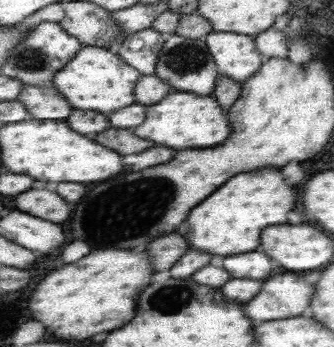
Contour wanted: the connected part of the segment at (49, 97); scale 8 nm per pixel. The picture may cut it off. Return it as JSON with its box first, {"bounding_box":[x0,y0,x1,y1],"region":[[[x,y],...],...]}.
{"bounding_box":[17,84,72,119],"region":[[[23,84],[22,97],[17,97],[28,107],[34,119],[66,119],[72,113],[70,103],[56,89],[42,89]]]}

